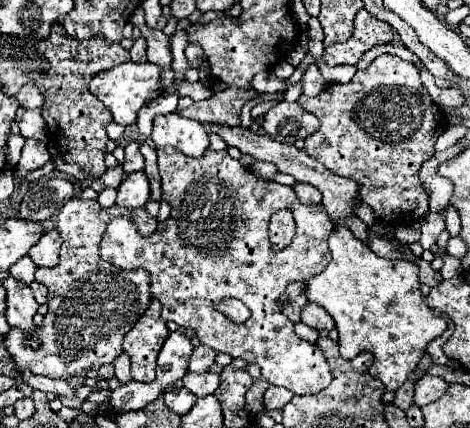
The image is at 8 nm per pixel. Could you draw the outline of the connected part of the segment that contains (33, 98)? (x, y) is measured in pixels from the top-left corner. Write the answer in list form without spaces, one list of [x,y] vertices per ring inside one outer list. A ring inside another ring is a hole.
[[[25,84],[19,90],[17,100],[19,100],[19,104],[21,104],[23,110],[35,110],[35,108],[43,106],[43,96],[39,94],[39,90],[37,90],[35,84]]]

